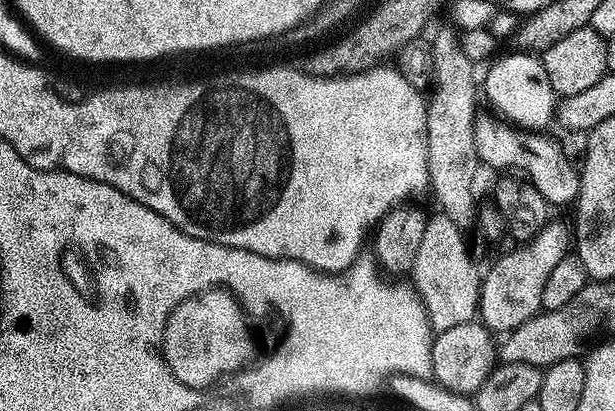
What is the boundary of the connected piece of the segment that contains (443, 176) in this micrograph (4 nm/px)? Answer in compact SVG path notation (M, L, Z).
M447 26L442 28L435 34L434 40L432 39L432 47L434 49L434 75L432 77L432 89L434 93L428 96L428 103L426 106L426 157L428 158L428 174L430 175L428 184L432 189L434 187L434 196L438 199L437 207L441 211L446 212L447 216L452 218L452 221L458 225L466 226L470 220L473 221L476 216L476 197L474 198L474 179L478 176L478 168L480 169L480 161L476 154L476 138L474 137L474 118L479 115L480 108L478 108L478 96L480 100L480 84L474 81L474 68L476 68L475 61L468 59L466 53L462 51L462 46L459 37L456 35L453 27Z

